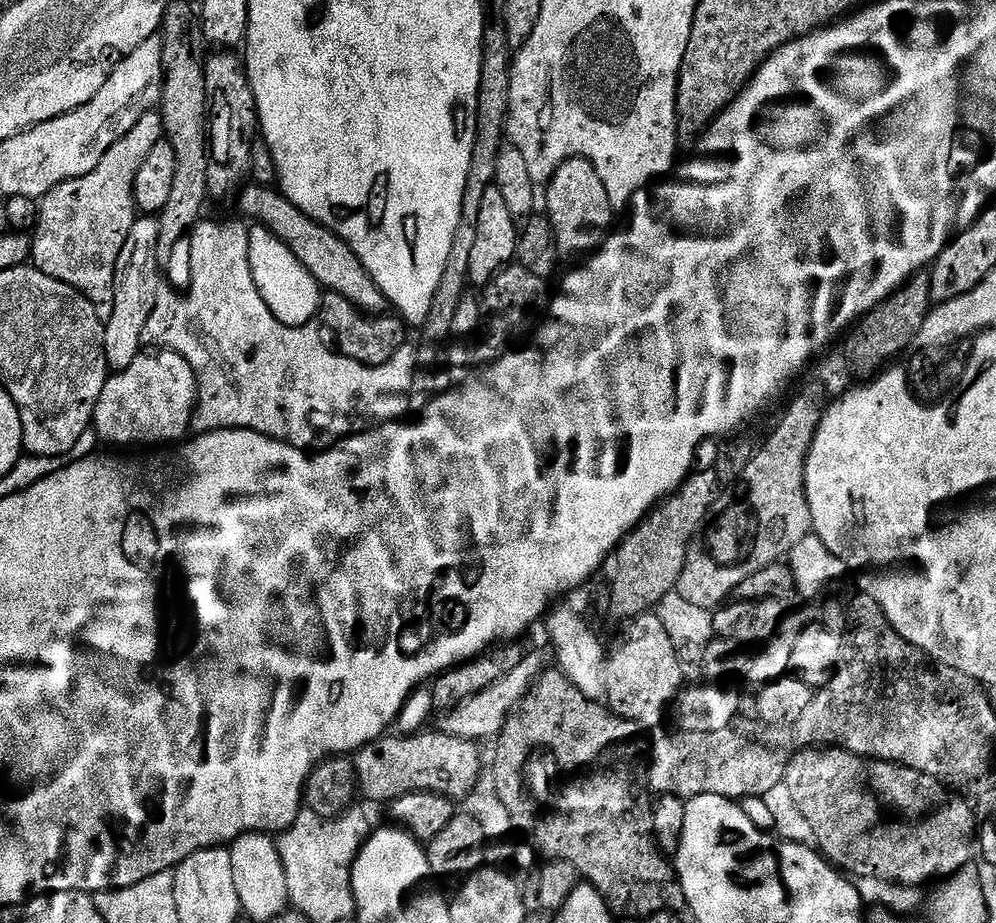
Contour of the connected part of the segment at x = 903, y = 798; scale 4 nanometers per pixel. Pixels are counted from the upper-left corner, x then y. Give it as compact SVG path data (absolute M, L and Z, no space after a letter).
M817 746L809 747L804 750L795 752L790 757L787 765L783 769L783 784L787 788L793 804L797 806L799 814L808 822L811 837L821 852L822 856L838 867L841 871L848 873L856 878L875 877L883 881L895 882L907 888L918 888L920 884L932 879L949 878L953 874L963 869L970 858L970 848L972 846L972 834L974 832L974 814L969 806L958 798L950 798L949 789L941 784L936 778L931 778L927 774L922 774L914 769L904 767L894 762L886 762L874 758L866 758L864 756L850 753L839 747Z

